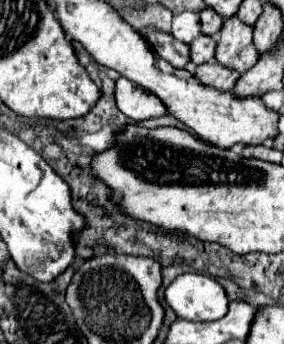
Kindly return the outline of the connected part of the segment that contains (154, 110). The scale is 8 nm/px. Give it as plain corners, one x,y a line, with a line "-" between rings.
124,77
116,81
116,103
118,103
118,109
134,121
168,115
166,105
156,95
152,95
150,91
144,91
142,87
138,87
136,83

